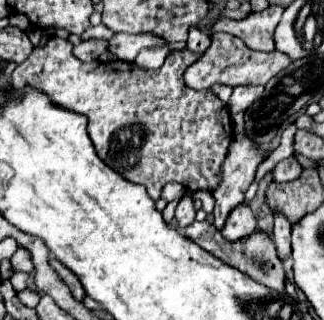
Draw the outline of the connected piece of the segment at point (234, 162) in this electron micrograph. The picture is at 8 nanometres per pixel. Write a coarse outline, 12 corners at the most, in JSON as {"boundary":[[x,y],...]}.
{"boundary":[[245,132],[233,136],[223,182],[213,192],[213,226],[223,230],[229,210],[267,152]]}

